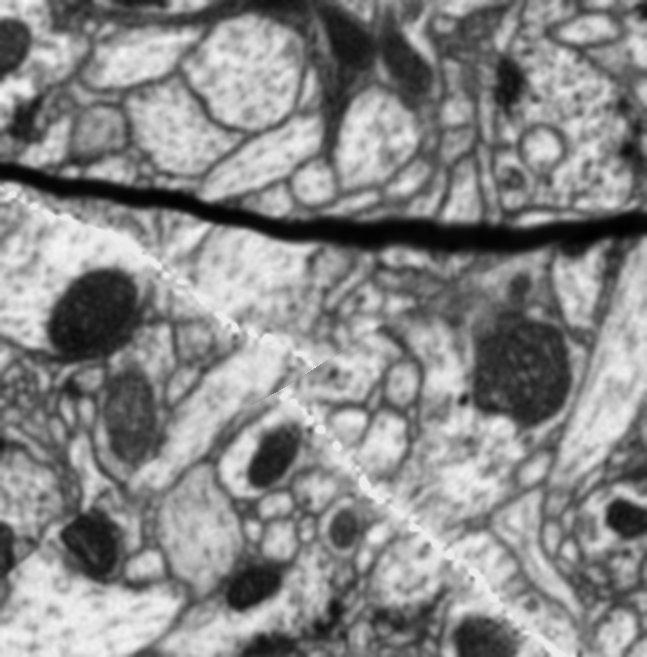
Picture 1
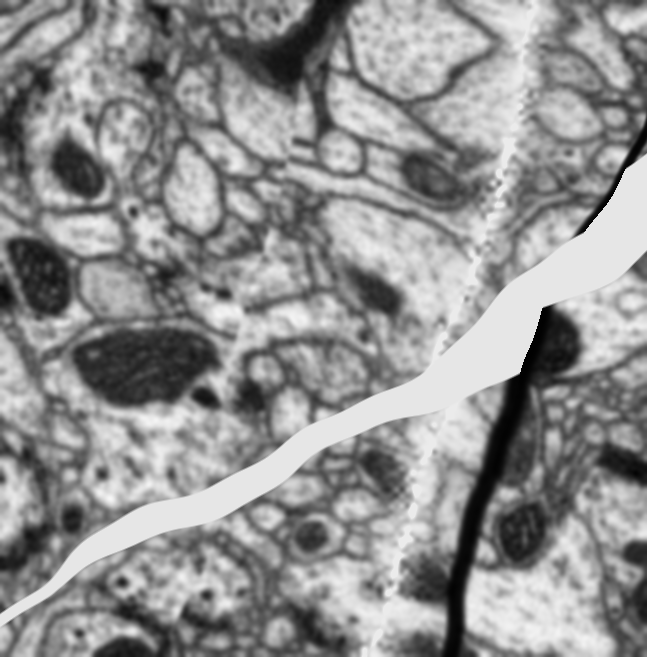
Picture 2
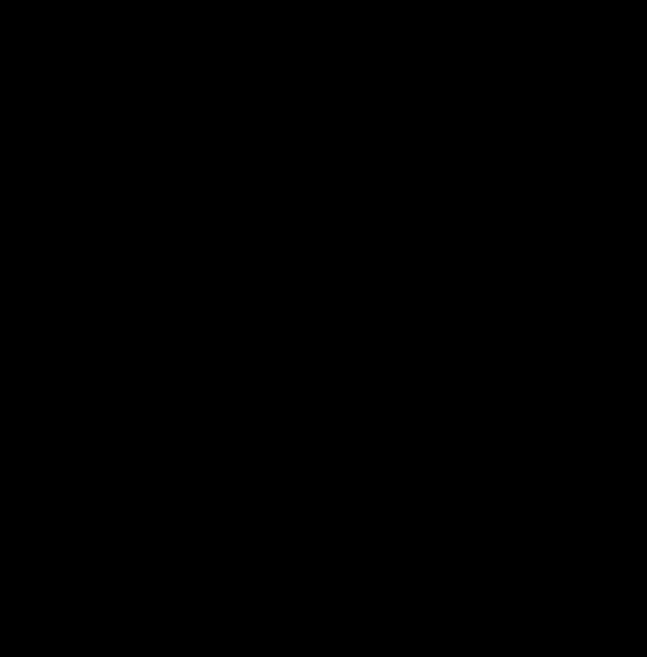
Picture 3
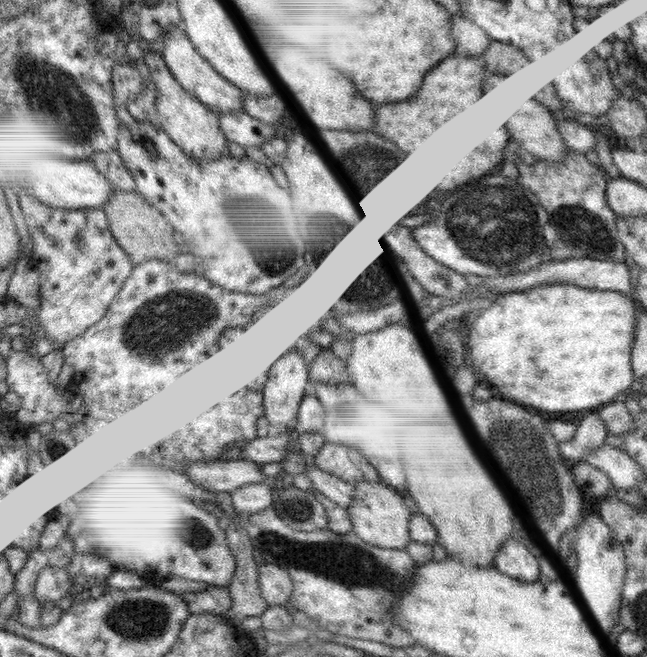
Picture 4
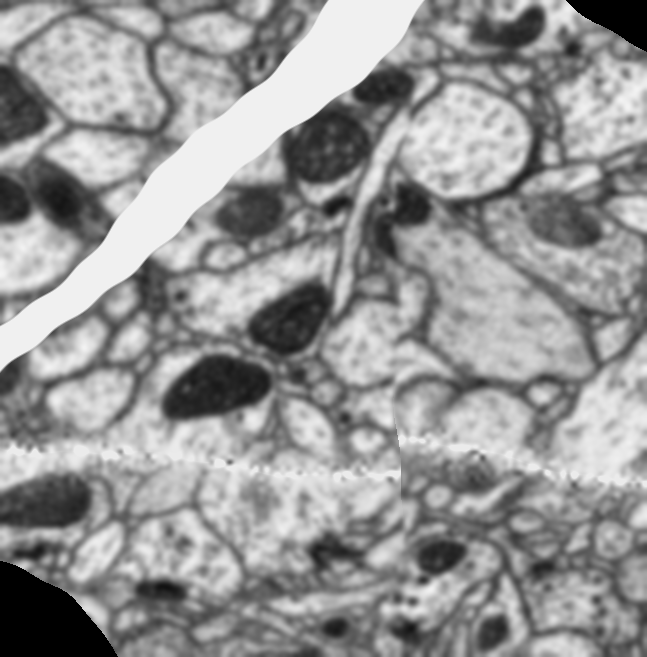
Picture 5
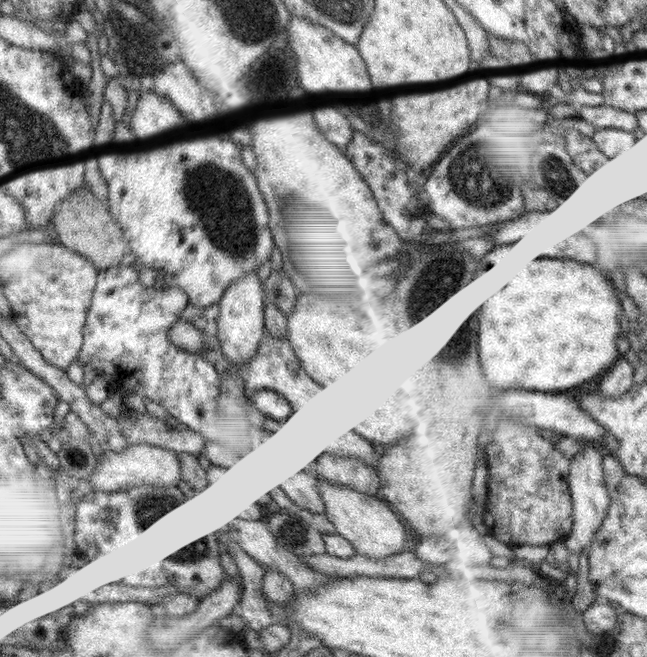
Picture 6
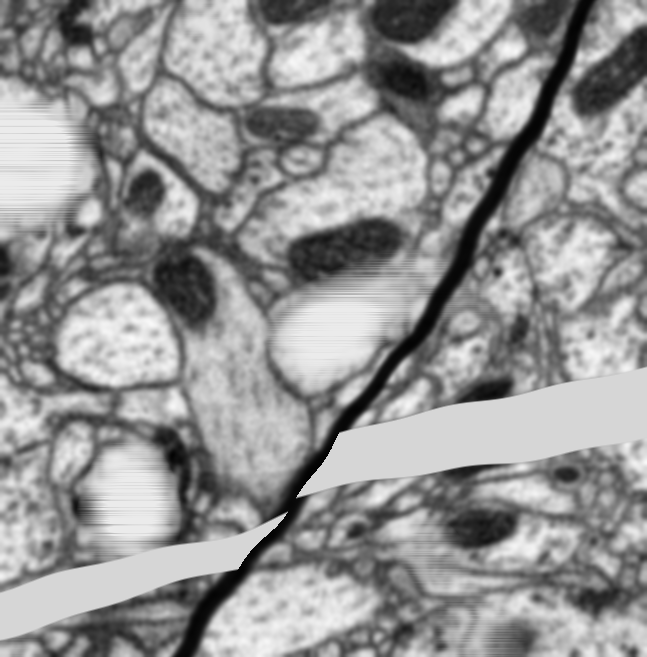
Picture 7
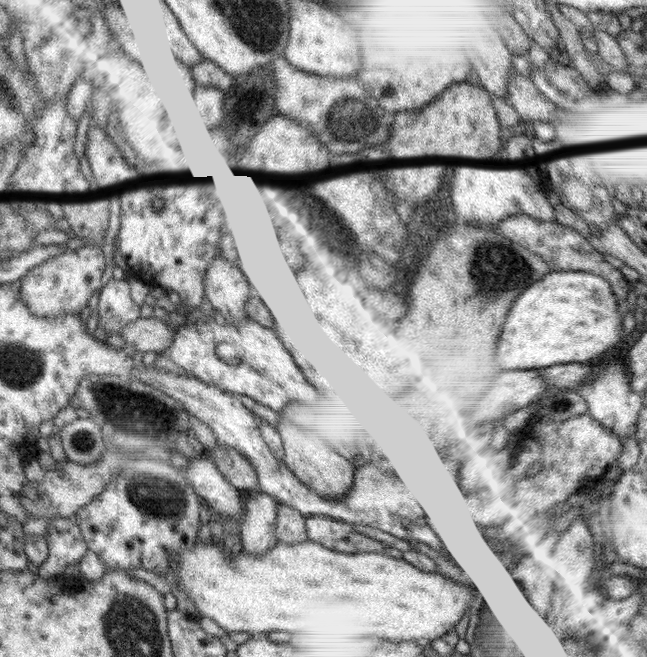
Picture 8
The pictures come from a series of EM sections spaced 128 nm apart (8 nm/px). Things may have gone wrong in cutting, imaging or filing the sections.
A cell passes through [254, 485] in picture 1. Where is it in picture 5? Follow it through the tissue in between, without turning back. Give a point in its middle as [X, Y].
[383, 410]

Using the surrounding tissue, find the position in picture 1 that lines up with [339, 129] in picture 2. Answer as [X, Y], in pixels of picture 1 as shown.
[320, 159]

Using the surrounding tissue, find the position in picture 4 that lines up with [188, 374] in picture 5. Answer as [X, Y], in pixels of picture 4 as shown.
[245, 188]

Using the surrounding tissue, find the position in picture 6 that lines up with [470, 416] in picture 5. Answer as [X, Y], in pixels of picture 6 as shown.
[360, 520]

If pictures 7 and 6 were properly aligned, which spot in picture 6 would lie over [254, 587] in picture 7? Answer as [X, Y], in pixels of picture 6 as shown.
[410, 595]

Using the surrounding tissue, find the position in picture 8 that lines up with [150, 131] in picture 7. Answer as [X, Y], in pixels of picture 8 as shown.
[499, 148]

